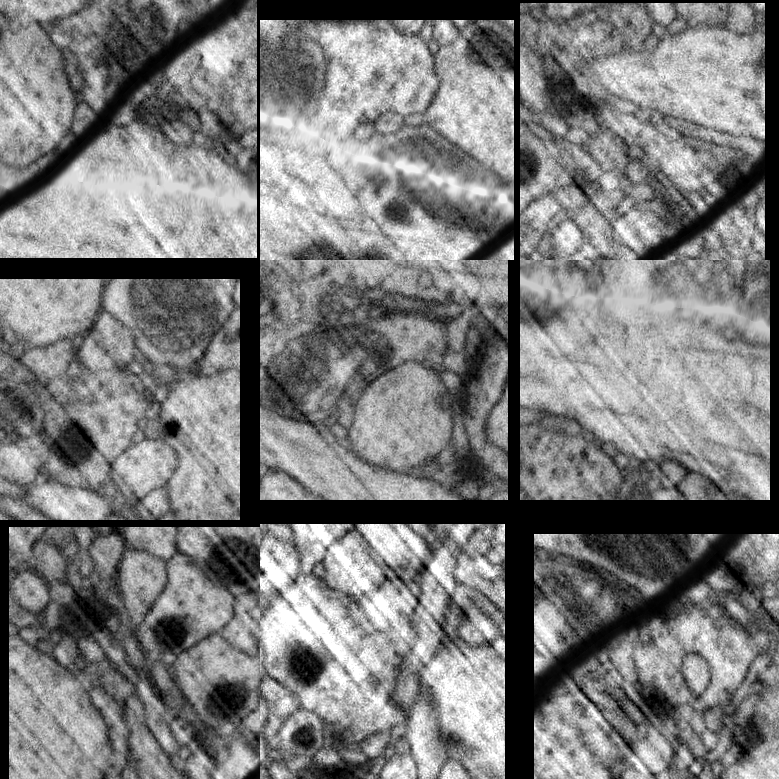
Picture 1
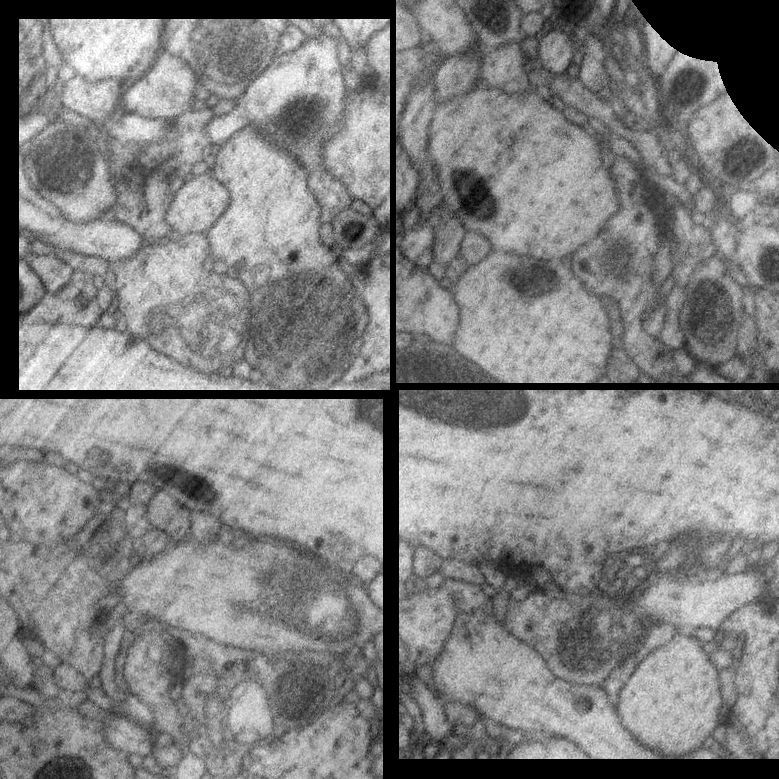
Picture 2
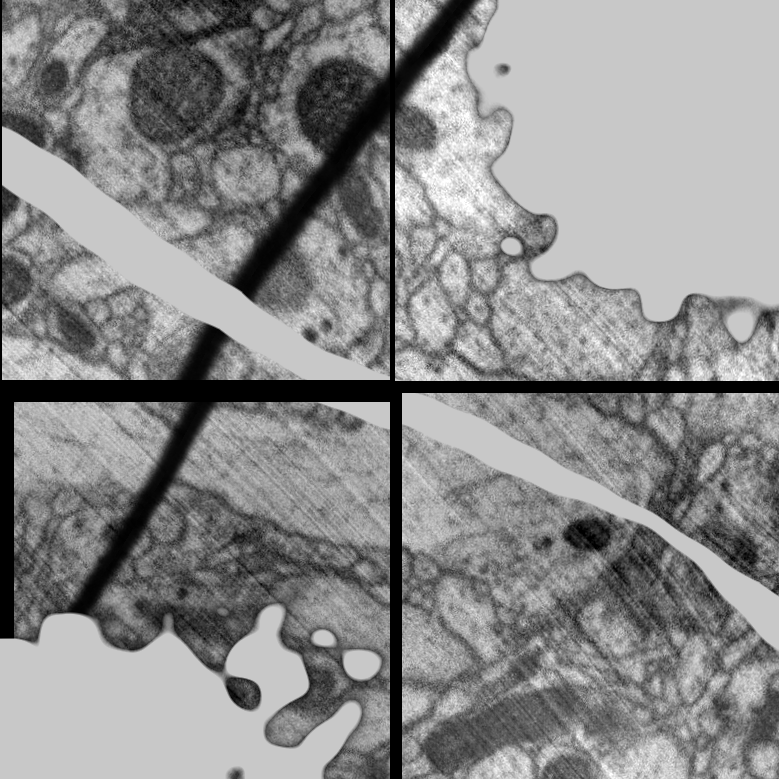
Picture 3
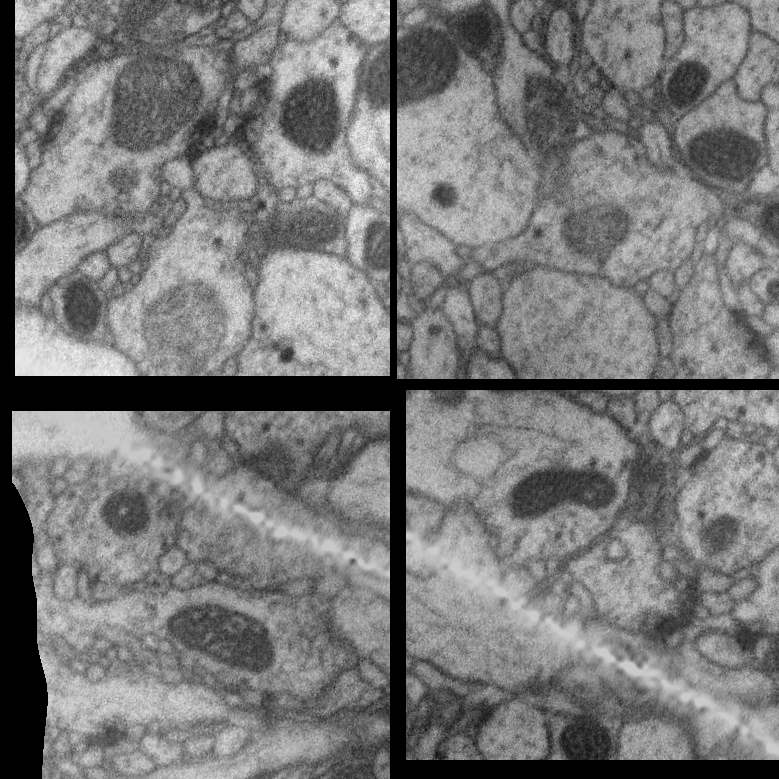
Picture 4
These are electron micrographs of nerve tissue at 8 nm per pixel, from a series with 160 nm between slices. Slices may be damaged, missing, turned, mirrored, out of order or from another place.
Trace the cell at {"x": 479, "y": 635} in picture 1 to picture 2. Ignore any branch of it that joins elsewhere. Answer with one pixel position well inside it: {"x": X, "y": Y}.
{"x": 503, "y": 69}

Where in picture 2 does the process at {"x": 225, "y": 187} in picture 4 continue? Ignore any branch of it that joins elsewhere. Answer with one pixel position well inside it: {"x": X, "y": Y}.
{"x": 199, "y": 205}

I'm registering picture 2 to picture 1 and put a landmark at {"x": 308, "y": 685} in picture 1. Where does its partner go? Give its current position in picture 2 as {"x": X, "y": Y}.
{"x": 347, "y": 177}

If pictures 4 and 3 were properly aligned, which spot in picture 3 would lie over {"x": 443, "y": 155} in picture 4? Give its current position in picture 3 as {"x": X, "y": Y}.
{"x": 437, "y": 124}

